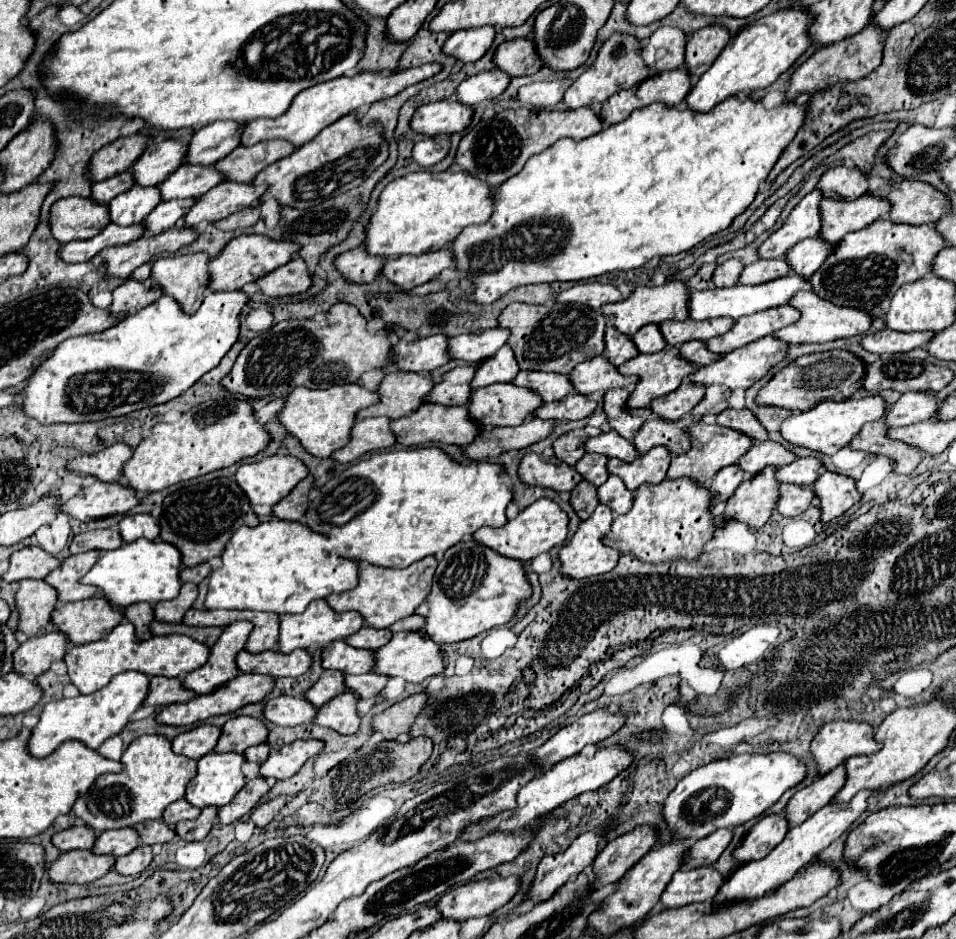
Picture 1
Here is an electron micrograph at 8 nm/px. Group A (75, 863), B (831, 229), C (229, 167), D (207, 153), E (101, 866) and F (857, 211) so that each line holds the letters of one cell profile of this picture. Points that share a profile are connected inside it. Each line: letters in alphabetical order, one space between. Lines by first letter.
A E
B F
C
D

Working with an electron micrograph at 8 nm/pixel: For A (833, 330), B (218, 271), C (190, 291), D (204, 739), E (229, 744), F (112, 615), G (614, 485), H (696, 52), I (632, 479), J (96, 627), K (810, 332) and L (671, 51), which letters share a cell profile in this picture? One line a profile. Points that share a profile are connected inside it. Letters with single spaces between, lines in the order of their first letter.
A K
B
C
D
E
F J
G
H
I
L

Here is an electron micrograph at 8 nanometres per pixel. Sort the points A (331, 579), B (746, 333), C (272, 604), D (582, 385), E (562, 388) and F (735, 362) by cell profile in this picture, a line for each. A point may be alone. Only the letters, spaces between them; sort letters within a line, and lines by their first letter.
A C
B
D
E
F

